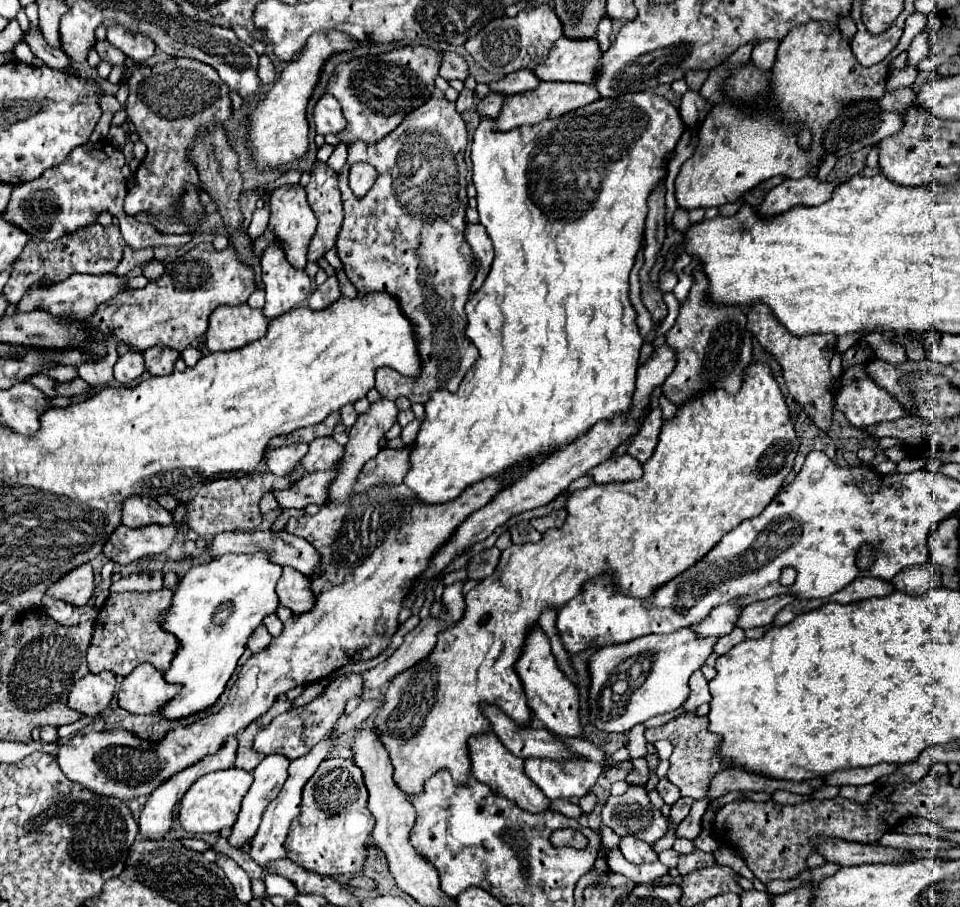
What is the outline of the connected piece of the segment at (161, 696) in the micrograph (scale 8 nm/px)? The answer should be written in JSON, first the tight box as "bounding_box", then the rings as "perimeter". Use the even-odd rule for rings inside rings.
{"bounding_box":[117,664,181,714],"perimeter":[[[141,664],[123,678],[117,692],[117,704],[129,714],[155,714],[161,704],[171,700],[177,692],[181,692],[181,686],[167,684],[157,668]]]}

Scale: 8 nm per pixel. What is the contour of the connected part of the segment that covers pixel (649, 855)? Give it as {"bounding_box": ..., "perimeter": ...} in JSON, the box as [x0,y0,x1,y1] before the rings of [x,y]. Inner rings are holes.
{"bounding_box":[619,836,657,864],"perimeter":[[[623,836],[619,842],[619,848],[621,848],[625,860],[635,862],[635,864],[657,860],[657,854],[653,852],[653,848],[649,844],[645,844],[643,840],[637,840],[635,836]]]}

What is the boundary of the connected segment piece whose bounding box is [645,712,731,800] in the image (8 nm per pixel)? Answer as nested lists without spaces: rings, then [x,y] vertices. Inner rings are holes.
[[[687,712],[687,714],[675,716],[665,726],[645,730],[645,738],[647,738],[649,744],[653,744],[657,740],[663,740],[663,738],[673,744],[673,754],[669,758],[671,766],[669,766],[669,772],[667,772],[667,780],[673,782],[679,788],[681,796],[687,796],[687,798],[693,798],[693,800],[705,798],[713,776],[723,772],[725,768],[731,768],[731,764],[725,762],[719,756],[719,744],[723,742],[723,738],[709,732],[707,724],[709,724],[707,716],[697,716],[695,712]]]

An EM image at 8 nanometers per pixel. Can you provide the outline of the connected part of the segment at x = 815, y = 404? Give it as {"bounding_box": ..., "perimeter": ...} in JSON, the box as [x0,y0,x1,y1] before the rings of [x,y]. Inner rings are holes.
{"bounding_box":[747,304,837,430],"perimeter":[[[751,304],[747,314],[747,328],[757,336],[759,344],[769,350],[783,368],[783,376],[791,396],[805,408],[805,412],[813,418],[813,422],[821,430],[829,430],[831,412],[833,412],[833,396],[829,392],[831,382],[835,380],[829,372],[829,362],[835,354],[837,336],[817,334],[817,336],[793,336],[765,304]]]}

